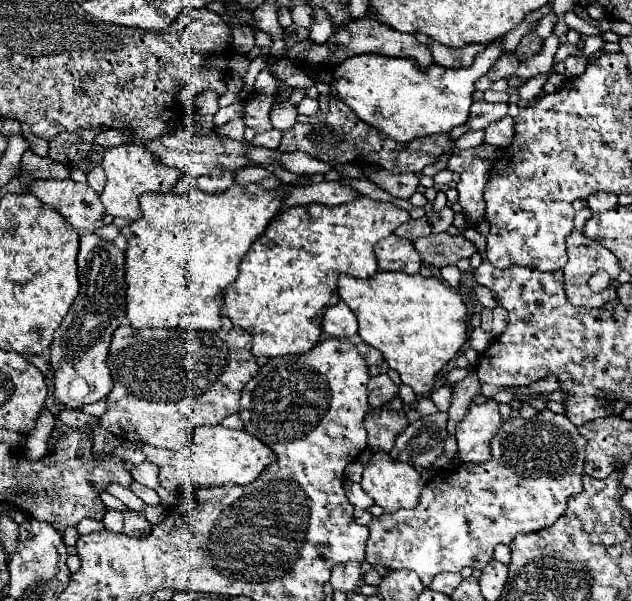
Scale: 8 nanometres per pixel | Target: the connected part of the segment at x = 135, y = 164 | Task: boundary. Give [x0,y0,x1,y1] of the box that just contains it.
[101,144,181,220]

